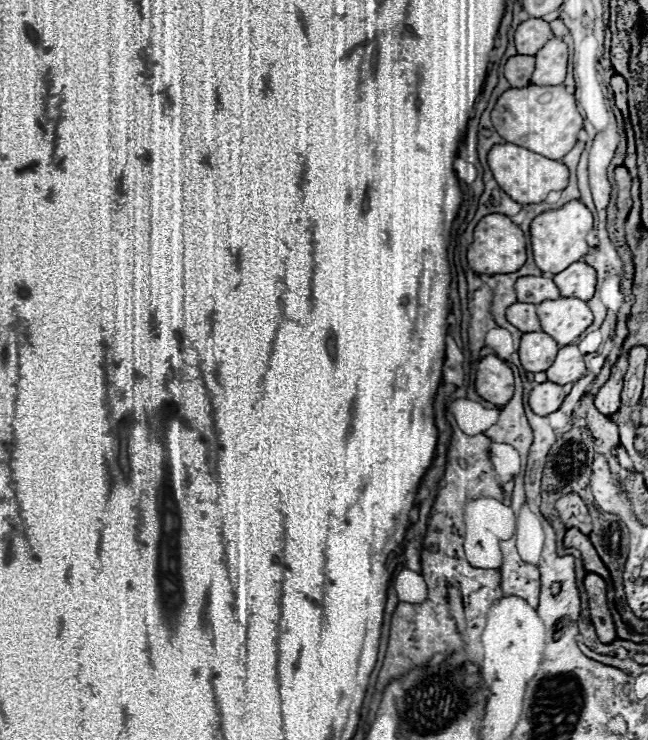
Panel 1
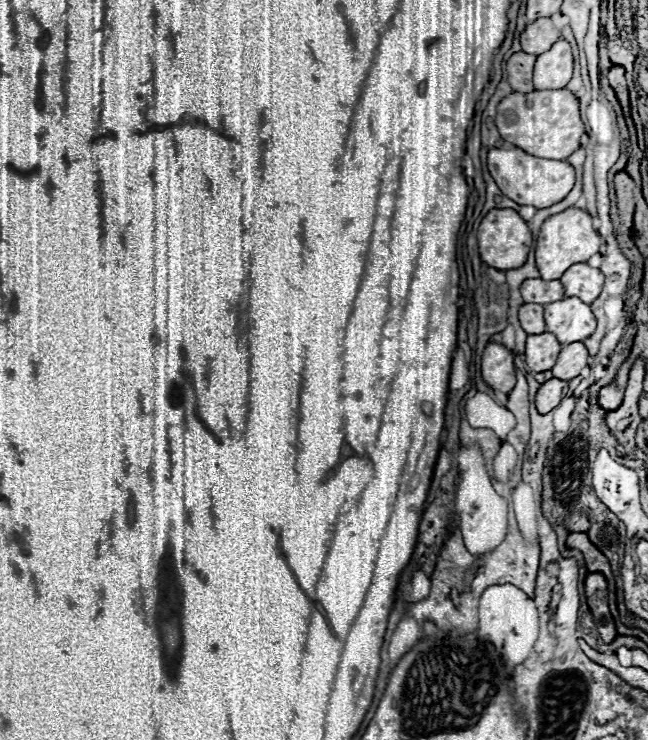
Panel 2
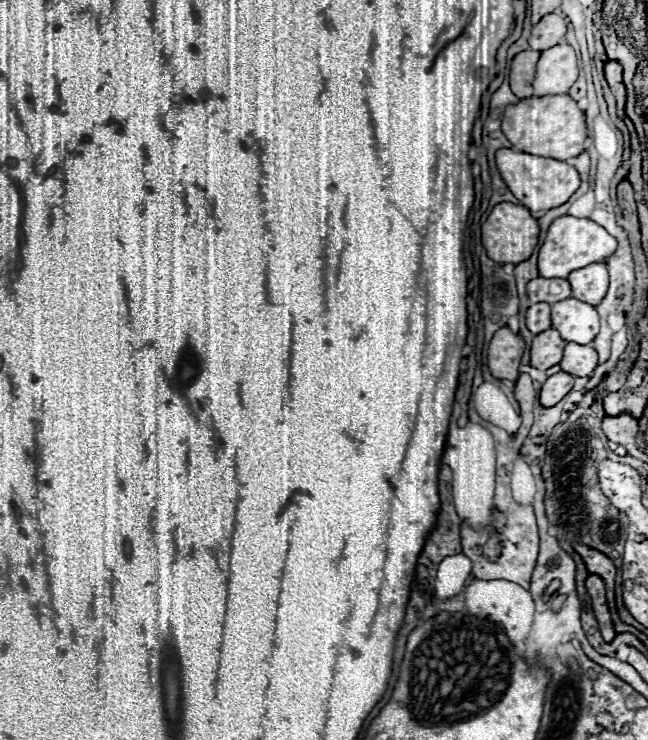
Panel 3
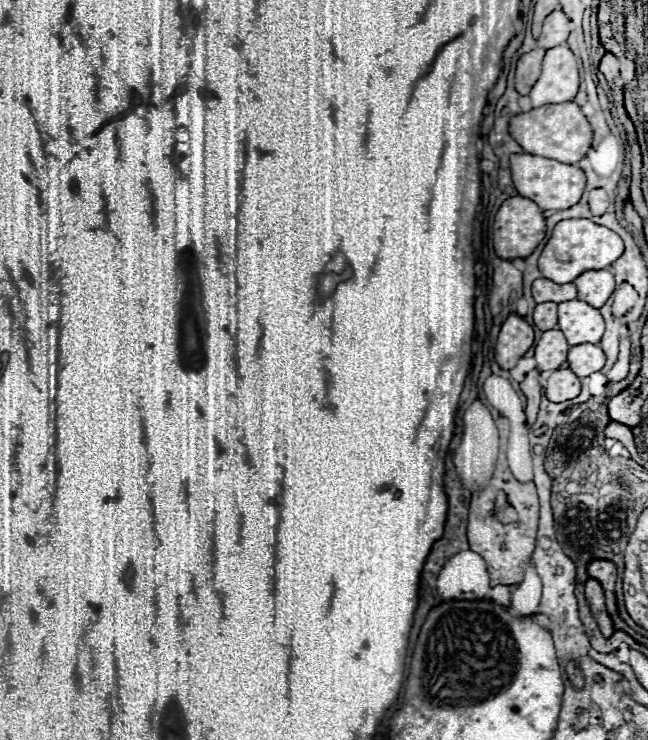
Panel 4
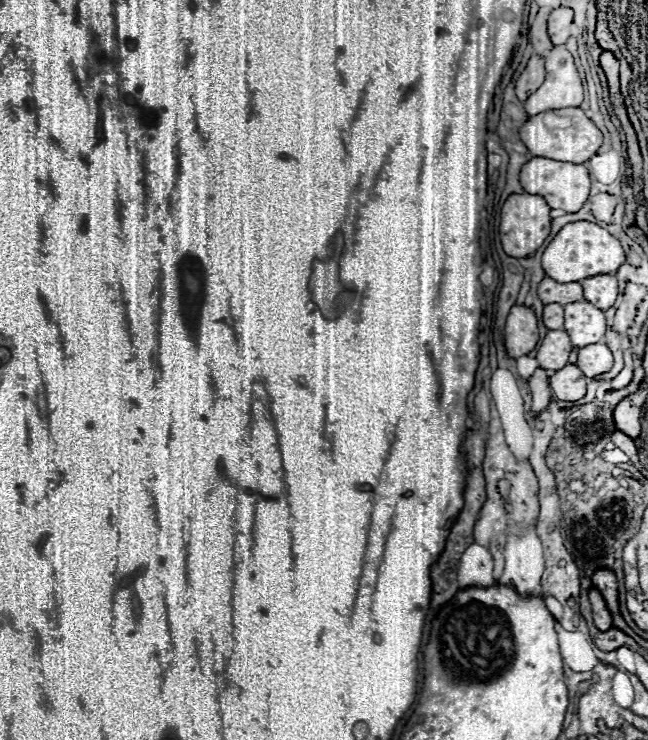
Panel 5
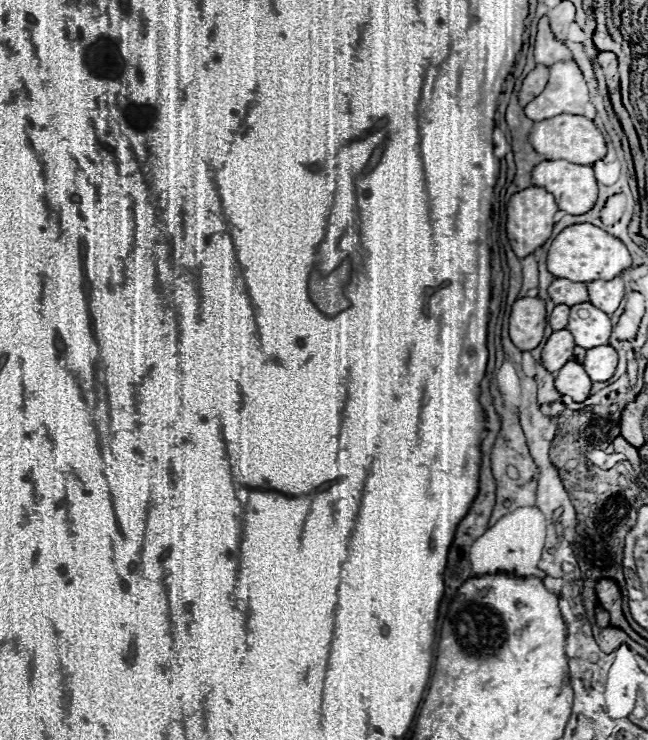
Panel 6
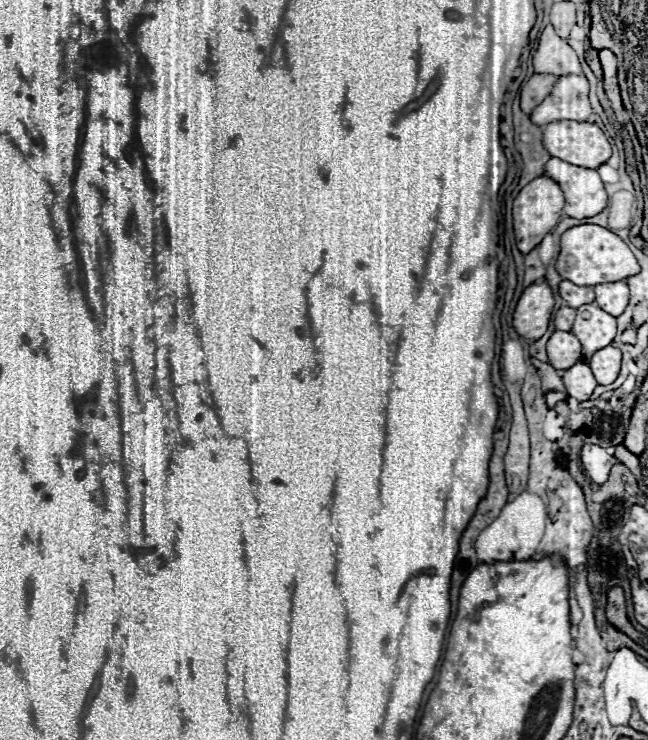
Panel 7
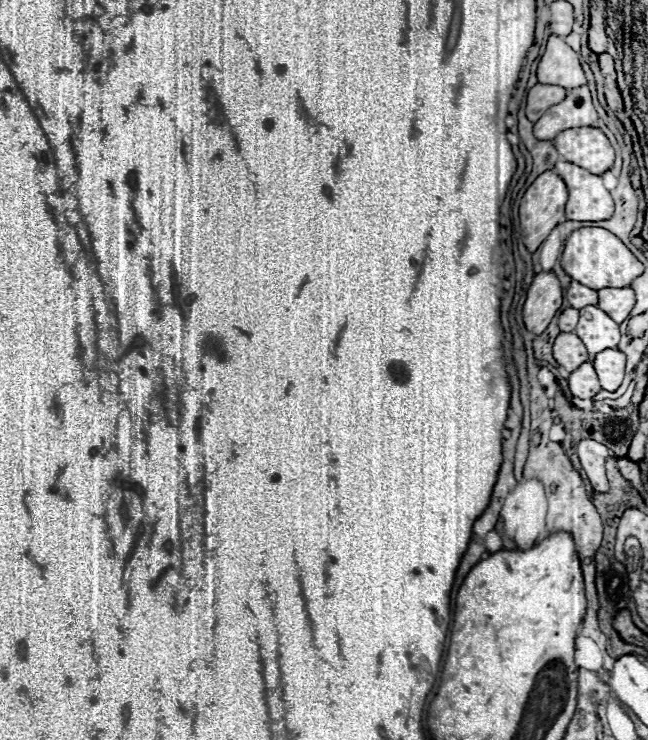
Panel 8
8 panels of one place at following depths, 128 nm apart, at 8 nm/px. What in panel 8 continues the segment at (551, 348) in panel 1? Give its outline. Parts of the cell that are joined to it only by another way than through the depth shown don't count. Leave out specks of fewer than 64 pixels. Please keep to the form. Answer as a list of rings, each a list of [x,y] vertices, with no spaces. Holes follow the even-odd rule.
[[[560,332],[554,342],[554,358],[560,366],[564,366],[568,372],[574,372],[584,362],[588,362],[588,352],[582,344],[582,340],[574,332]]]

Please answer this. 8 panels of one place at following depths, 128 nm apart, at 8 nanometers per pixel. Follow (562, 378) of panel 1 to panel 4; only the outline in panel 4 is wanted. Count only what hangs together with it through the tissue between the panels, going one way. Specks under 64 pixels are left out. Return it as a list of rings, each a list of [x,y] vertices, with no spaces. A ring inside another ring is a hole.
[[[580,344],[580,346],[570,346],[568,362],[570,368],[576,372],[576,376],[584,378],[594,372],[600,372],[606,362],[606,356],[602,348],[596,344]]]

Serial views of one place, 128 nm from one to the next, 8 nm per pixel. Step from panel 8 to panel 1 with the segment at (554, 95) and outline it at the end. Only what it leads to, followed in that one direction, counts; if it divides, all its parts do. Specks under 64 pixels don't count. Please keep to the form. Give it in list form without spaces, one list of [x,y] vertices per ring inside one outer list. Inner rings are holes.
[[[516,54],[516,56],[508,58],[508,62],[504,66],[504,76],[514,88],[530,86],[532,72],[534,72],[534,56]]]

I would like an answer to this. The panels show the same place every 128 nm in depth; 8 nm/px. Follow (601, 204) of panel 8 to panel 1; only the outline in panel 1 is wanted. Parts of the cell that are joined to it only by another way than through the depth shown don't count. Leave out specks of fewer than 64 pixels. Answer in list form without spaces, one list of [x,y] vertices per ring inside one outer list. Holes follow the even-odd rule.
[[[508,142],[492,146],[492,150],[488,152],[488,166],[490,166],[496,182],[500,184],[500,188],[518,204],[544,202],[548,192],[552,192],[552,190],[562,192],[568,186],[568,178],[570,178],[570,172],[562,162],[544,158],[536,152],[530,152],[526,148],[520,148],[516,144],[508,144]]]

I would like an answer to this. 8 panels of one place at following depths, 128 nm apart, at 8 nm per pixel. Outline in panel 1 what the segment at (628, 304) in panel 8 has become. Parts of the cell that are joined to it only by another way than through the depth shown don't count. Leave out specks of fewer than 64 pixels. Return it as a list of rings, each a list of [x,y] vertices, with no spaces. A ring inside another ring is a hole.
[[[574,262],[564,272],[556,274],[554,282],[564,298],[590,300],[596,290],[596,270],[586,262]]]

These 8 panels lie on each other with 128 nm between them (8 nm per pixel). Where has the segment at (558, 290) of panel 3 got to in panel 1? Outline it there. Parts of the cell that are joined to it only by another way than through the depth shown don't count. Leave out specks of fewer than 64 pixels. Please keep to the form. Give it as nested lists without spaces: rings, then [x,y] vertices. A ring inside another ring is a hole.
[[[522,276],[516,280],[518,300],[528,300],[530,304],[540,304],[544,300],[560,298],[560,292],[552,278],[546,276]]]

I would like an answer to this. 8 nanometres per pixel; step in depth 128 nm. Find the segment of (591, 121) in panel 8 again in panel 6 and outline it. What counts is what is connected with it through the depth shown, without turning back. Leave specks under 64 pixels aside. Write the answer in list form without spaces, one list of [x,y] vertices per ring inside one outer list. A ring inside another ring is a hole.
[[[560,62],[550,66],[550,80],[546,84],[546,90],[536,96],[524,108],[524,112],[534,122],[560,114],[582,116],[588,100],[588,86],[576,62]]]

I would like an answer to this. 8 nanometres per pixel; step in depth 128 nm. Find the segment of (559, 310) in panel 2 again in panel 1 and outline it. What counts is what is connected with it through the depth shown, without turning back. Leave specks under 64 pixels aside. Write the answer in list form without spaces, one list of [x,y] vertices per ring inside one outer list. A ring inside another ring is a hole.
[[[558,298],[536,306],[542,330],[550,334],[560,346],[574,344],[576,338],[592,324],[592,312],[584,300]]]

